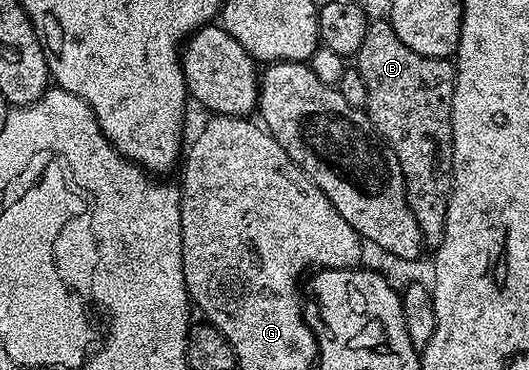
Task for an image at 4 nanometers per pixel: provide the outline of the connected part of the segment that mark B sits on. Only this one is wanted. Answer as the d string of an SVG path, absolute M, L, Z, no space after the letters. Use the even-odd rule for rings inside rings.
M381 19L381 21L373 20L371 24L369 24L368 30L366 31L366 39L362 39L362 47L355 55L354 67L359 71L362 75L362 80L366 83L366 99L368 100L366 112L368 118L372 121L376 132L379 133L384 142L394 151L394 155L402 167L406 203L410 207L414 219L418 221L418 227L422 231L422 239L424 240L425 246L427 246L429 250L435 251L442 243L442 235L446 231L448 196L452 193L452 100L454 99L454 87L456 86L455 64L453 64L451 60L442 57L427 57L426 55L418 55L418 51L410 51L410 47L406 47L406 43L402 43L402 39L398 39L398 35L394 35L394 27L391 21Z

